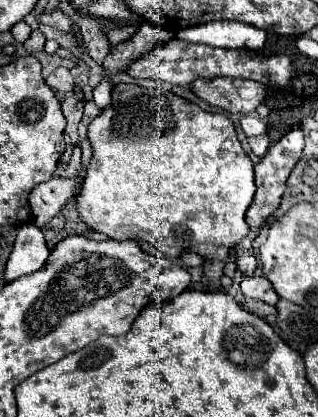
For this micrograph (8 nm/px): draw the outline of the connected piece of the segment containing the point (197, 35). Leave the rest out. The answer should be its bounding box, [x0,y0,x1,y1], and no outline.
[175,20,267,50]

